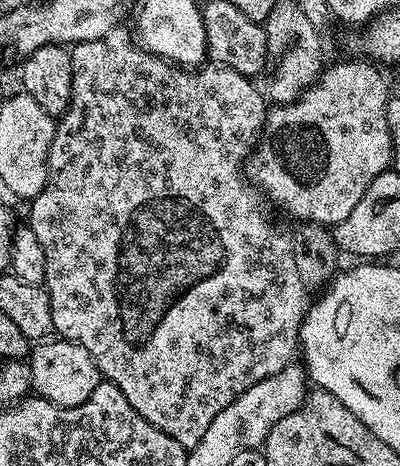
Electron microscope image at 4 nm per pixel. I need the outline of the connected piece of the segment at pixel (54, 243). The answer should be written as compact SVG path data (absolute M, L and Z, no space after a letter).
M125 26L112 28L103 38L95 38L91 42L72 45L71 102L67 106L67 110L56 121L55 138L51 142L51 150L47 158L49 169L47 170L45 189L38 196L33 197L28 205L28 208L30 208L27 227L35 230L35 238L39 238L39 246L43 246L43 258L45 259L45 282L43 287L51 298L53 332L60 339L81 344L83 350L87 350L87 354L91 354L91 358L98 370L101 371L102 377L108 383L119 386L119 390L123 390L123 398L127 398L127 402L131 402L131 406L135 406L135 410L139 410L139 414L143 414L143 418L147 418L147 422L151 422L151 426L163 430L163 434L175 438L175 442L179 442L187 450L197 445L199 438L203 438L203 434L207 434L207 426L211 426L211 422L215 422L217 415L221 411L227 410L227 406L231 406L231 402L235 402L235 398L239 398L244 392L251 390L251 386L255 386L257 382L263 382L265 378L271 378L273 374L279 374L279 370L283 370L288 364L294 363L299 352L301 323L306 312L309 311L311 303L311 292L303 286L302 279L299 278L298 267L295 266L295 261L292 258L292 239L288 235L284 236L275 225L269 224L264 210L261 209L260 202L257 201L258 193L243 171L243 165L248 161L253 149L257 147L257 141L261 139L261 134L265 130L265 118L267 115L266 97L263 95L262 89L258 85L257 89L253 84L256 83L250 77L239 74L230 68L201 66L196 70L190 70L171 64L169 61L151 54L146 48L142 48L137 43L134 33L130 29L128 32Z

